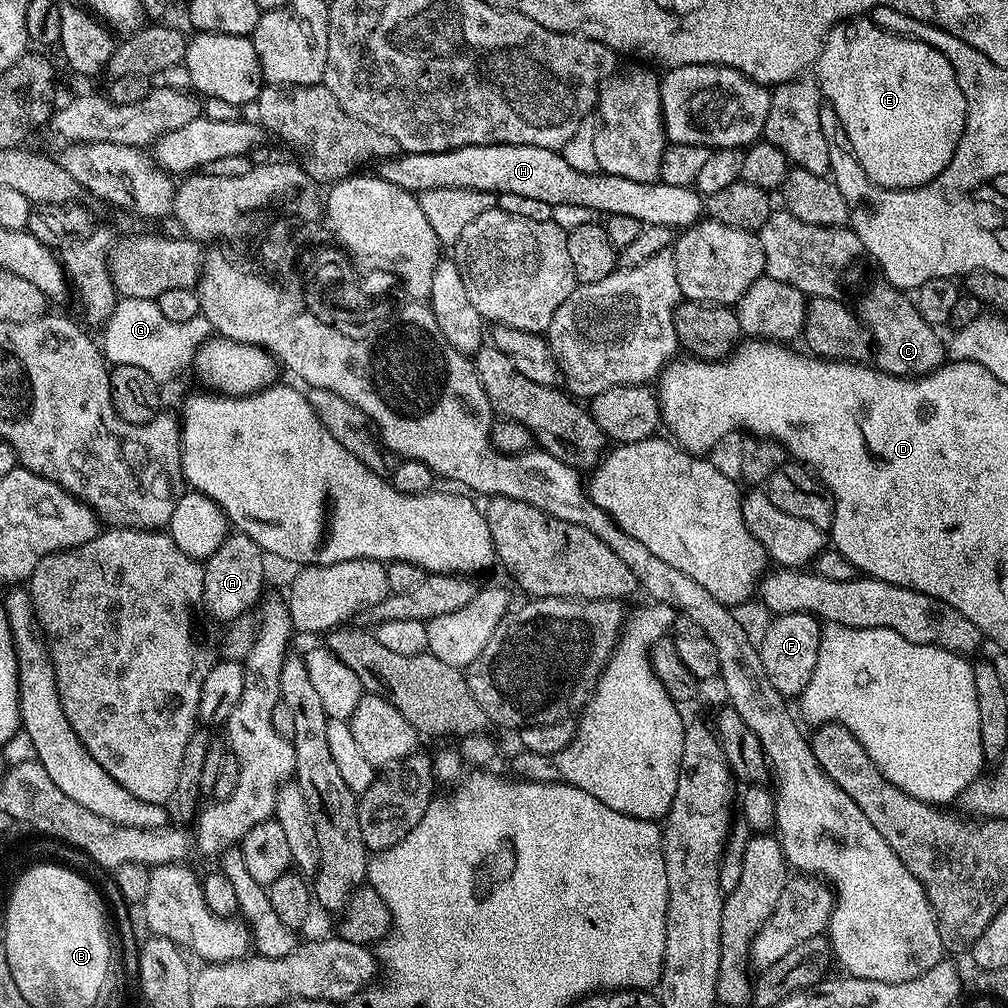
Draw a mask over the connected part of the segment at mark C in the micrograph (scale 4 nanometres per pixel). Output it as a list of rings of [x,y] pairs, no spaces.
[[[879,282],[868,292],[864,305],[858,308],[875,346],[874,364],[891,376],[926,376],[936,371],[946,360],[946,344],[940,341],[935,327],[918,314],[915,303],[903,291],[887,282]]]

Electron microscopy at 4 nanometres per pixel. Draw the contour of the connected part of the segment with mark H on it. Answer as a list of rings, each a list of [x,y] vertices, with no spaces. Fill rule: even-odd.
[[[483,144],[482,146],[462,146],[449,152],[431,152],[418,154],[404,152],[396,154],[393,160],[388,160],[378,170],[378,176],[386,182],[398,186],[402,190],[419,194],[435,188],[461,188],[462,190],[478,190],[491,192],[496,196],[502,194],[523,194],[525,198],[535,198],[553,206],[565,204],[568,208],[589,208],[592,212],[604,212],[605,217],[614,214],[626,214],[629,218],[638,218],[643,226],[653,224],[673,230],[691,228],[699,223],[706,212],[706,200],[692,186],[670,186],[663,182],[634,182],[628,178],[578,172],[570,162],[555,148],[542,146],[526,146],[525,144]]]

